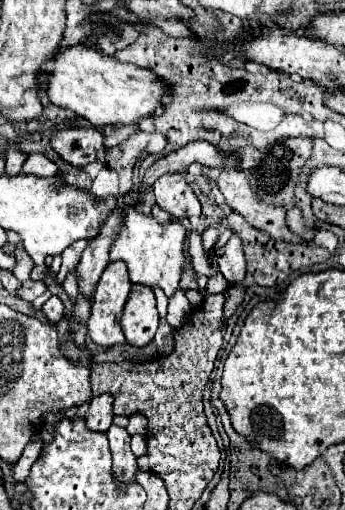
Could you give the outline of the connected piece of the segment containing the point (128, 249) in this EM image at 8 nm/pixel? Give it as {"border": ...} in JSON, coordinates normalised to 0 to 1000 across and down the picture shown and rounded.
{"border":[[[391,408],[362,412],[362,443],[316,494],[322,510],[357,510],[374,525],[380,553],[409,553],[426,561],[461,561],[478,580],[501,580],[519,565],[525,537],[536,529],[536,447],[519,435],[467,443],[443,424],[420,424]]]}

